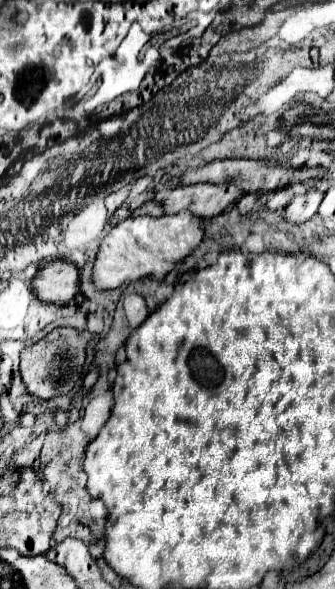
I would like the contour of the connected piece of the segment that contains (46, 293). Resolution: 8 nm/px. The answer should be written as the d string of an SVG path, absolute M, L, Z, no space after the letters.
M55 260L55 262L43 266L43 268L39 270L39 276L35 276L35 278L31 280L31 292L33 292L33 296L35 296L37 300L41 300L41 302L67 304L69 300L73 300L73 298L77 296L77 292L79 292L77 284L79 284L79 268L77 268L75 264L71 264L71 262Z

